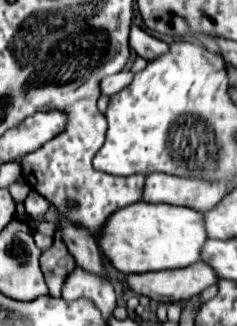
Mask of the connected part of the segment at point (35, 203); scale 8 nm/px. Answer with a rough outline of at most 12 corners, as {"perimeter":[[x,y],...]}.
{"perimeter":[[36,191],[24,201],[28,217],[44,219],[50,203]]}

